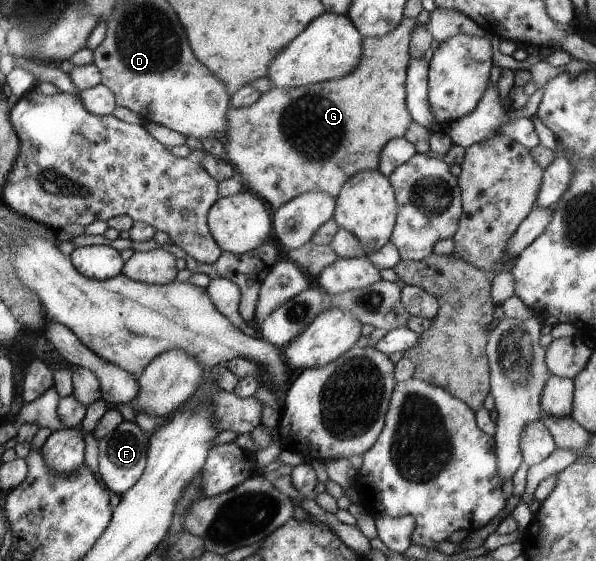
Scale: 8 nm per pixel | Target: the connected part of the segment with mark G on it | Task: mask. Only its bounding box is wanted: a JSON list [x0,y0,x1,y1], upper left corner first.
[188,16,420,210]

